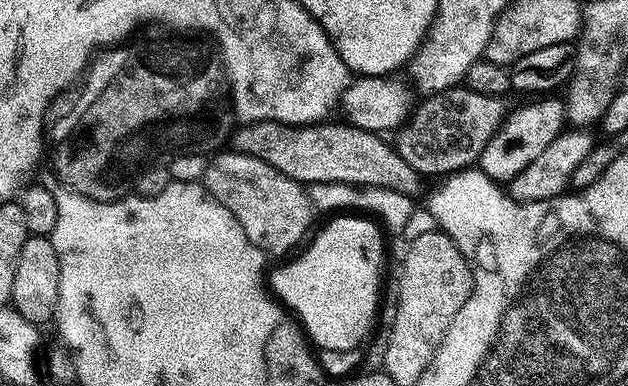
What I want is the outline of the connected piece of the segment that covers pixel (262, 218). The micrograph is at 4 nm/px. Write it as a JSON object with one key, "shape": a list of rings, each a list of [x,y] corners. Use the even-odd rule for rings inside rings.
{"shape":[[[231,149],[213,154],[208,159],[202,182],[222,206],[234,213],[248,240],[265,256],[287,256],[291,247],[301,246],[300,238],[307,233],[314,214],[312,199],[305,184],[278,173],[278,169],[266,165],[266,161],[258,157],[242,155]]]}

